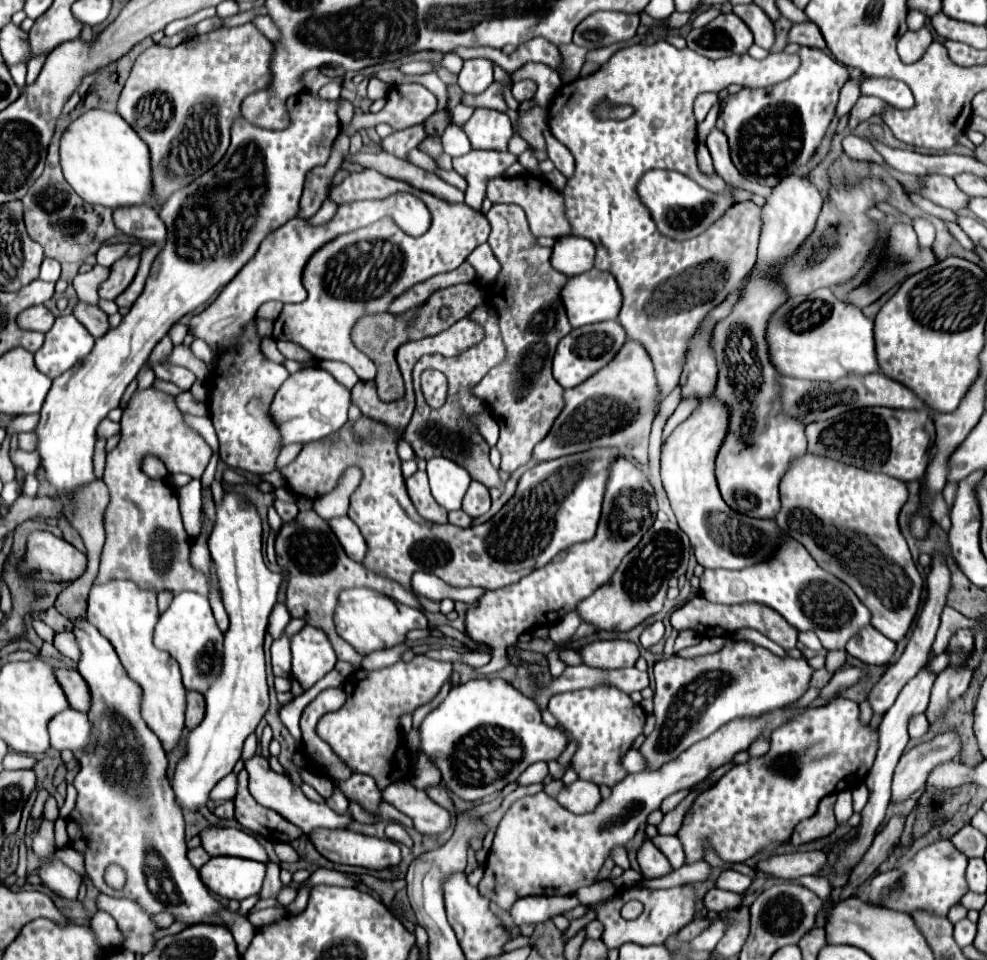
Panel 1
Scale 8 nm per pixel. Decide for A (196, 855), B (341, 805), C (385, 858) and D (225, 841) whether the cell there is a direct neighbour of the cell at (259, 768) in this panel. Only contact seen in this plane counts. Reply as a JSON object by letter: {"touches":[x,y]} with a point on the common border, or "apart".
{"A":"apart","B":{"touches":[334,810]},"C":{"touches":[326,828]},"D":"apart"}

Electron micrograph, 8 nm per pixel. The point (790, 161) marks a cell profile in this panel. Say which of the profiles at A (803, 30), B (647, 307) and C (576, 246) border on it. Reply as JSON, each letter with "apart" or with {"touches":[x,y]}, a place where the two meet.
{"A":{"touches":[814,47]},"B":{"touches":[778,82]},"C":"apart"}

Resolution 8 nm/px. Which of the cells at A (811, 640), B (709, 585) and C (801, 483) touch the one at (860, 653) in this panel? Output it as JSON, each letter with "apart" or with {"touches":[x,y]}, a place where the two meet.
{"A":"apart","B":{"touches":[855,635]},"C":{"touches":[881,633]}}

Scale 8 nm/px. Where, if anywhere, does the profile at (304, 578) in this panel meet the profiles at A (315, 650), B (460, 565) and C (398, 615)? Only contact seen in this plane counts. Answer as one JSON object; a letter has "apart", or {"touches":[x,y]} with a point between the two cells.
{"A":{"touches":[327,638]},"B":{"touches":[385,577]},"C":{"touches":[372,589]}}

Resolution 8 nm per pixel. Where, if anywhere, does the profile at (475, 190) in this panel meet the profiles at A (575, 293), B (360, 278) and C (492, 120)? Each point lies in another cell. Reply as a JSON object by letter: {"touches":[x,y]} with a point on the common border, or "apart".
{"A":"apart","B":{"touches":[471,207]},"C":{"touches":[490,149]}}

